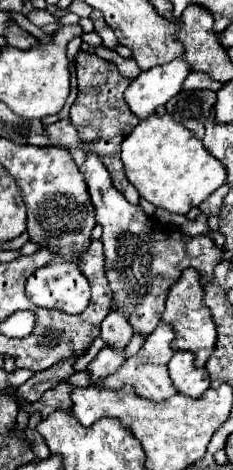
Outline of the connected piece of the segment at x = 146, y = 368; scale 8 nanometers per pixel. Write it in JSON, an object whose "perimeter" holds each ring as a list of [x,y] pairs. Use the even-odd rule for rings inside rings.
{"perimeter":[[[162,320],[162,322],[156,326],[156,330],[146,336],[146,342],[144,342],[144,346],[138,350],[138,354],[130,356],[130,358],[126,360],[126,364],[122,364],[122,368],[118,368],[114,374],[110,374],[102,384],[94,384],[94,380],[92,380],[92,376],[90,376],[88,370],[76,372],[74,376],[70,376],[68,382],[74,384],[74,386],[82,386],[82,388],[86,388],[86,386],[98,386],[98,388],[110,388],[110,390],[120,390],[122,386],[130,384],[130,386],[136,390],[136,394],[140,394],[140,396],[144,396],[144,398],[150,398],[150,400],[154,400],[154,402],[162,402],[162,400],[166,400],[166,398],[170,398],[170,396],[176,394],[176,388],[174,388],[174,384],[172,384],[170,376],[168,376],[168,370],[164,368],[164,364],[166,364],[166,362],[170,360],[170,356],[174,354],[172,346],[170,346],[172,340],[174,340],[174,330],[172,330],[170,324],[166,324],[166,322]]]}

